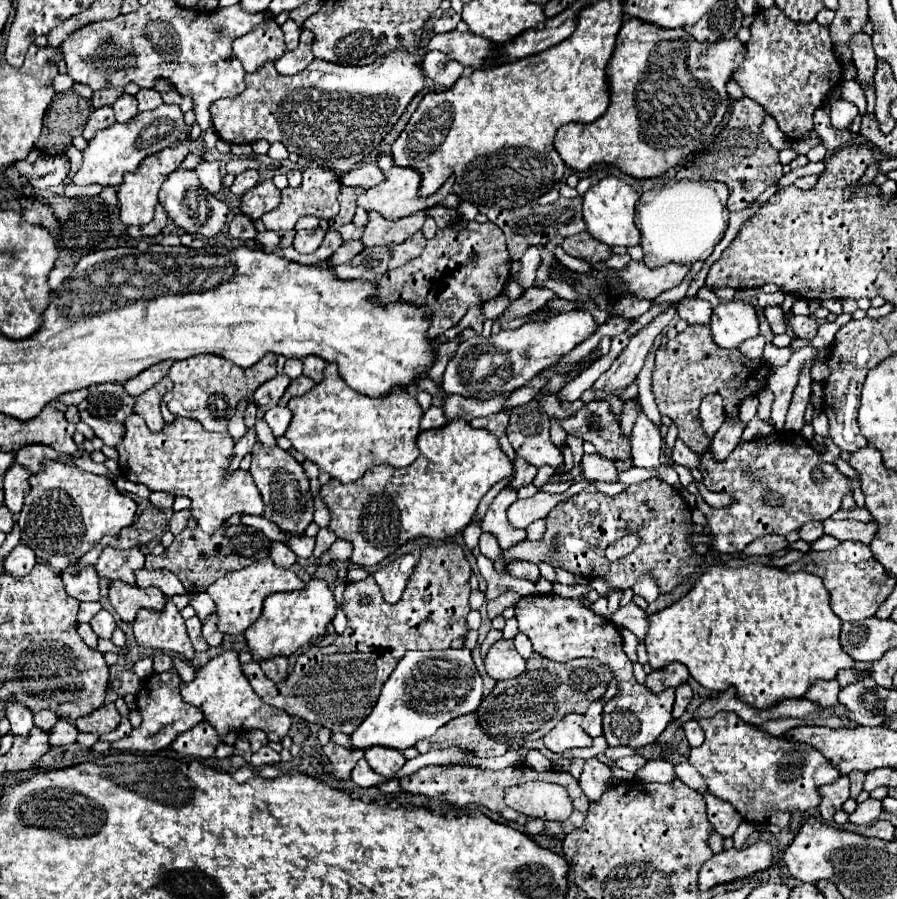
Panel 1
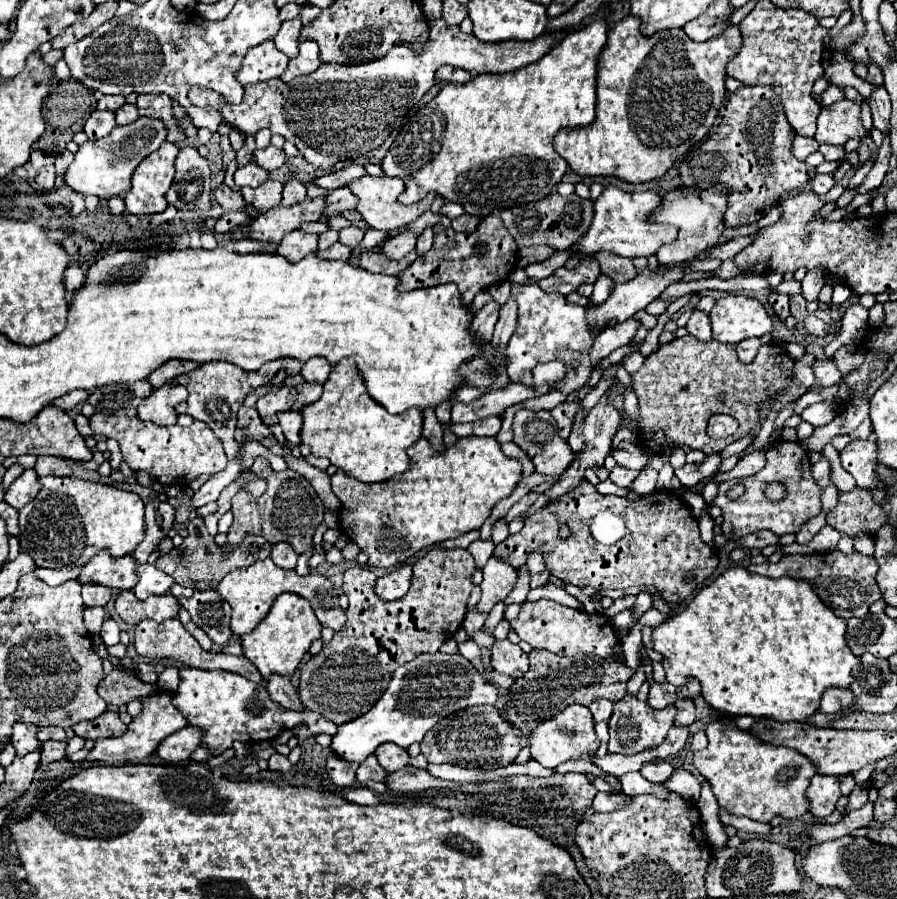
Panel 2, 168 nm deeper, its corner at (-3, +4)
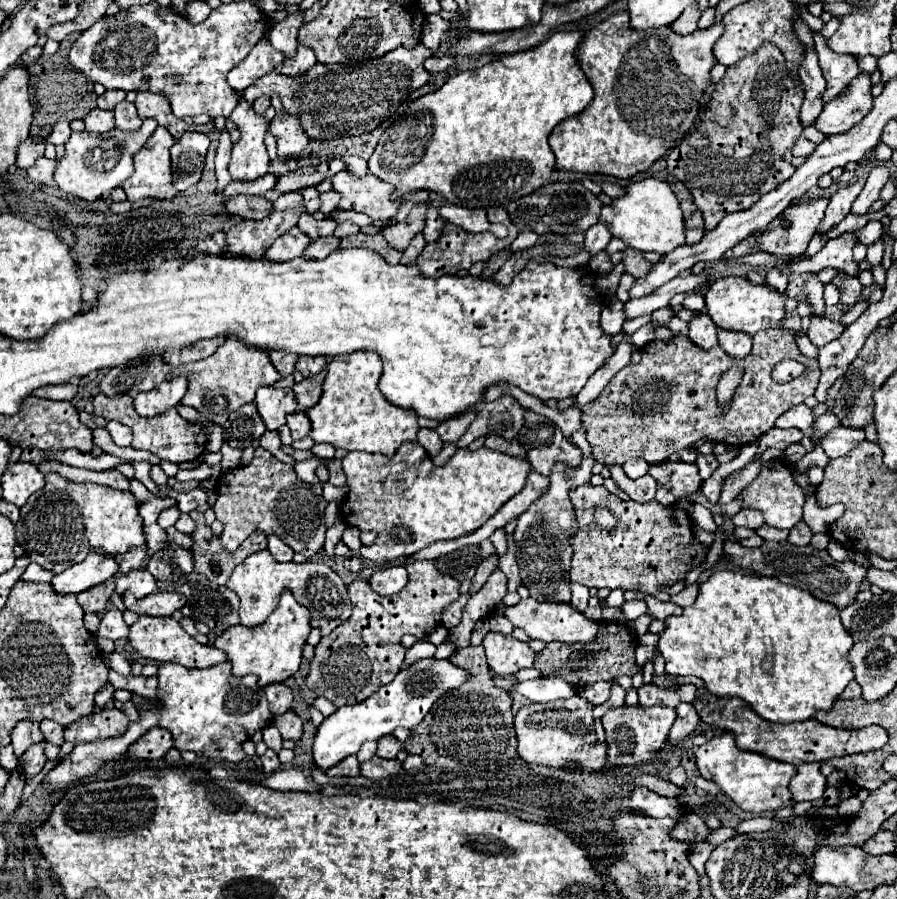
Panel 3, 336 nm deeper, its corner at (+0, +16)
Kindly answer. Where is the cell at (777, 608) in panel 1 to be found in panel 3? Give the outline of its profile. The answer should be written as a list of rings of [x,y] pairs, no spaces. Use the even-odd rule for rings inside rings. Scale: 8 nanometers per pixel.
[[[719,570],[699,586],[695,604],[683,608],[681,616],[665,618],[667,628],[659,634],[659,652],[665,658],[667,674],[697,676],[705,680],[713,696],[741,698],[761,718],[771,722],[809,720],[817,710],[827,710],[853,680],[845,660],[853,638],[839,620],[839,608],[815,600],[801,588],[787,586],[775,578],[745,574],[743,570]]]

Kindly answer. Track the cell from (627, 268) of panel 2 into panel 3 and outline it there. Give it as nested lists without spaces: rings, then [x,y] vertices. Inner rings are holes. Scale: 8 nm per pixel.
[[[625,248],[625,250],[623,250],[621,264],[625,266],[625,274],[631,274],[631,276],[635,276],[635,278],[645,276],[647,270],[651,268],[651,264],[643,258],[643,254],[641,254],[641,252],[635,252],[633,248]]]

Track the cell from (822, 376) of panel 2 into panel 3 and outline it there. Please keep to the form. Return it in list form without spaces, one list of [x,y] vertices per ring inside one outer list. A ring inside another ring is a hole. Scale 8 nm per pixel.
[[[787,328],[757,332],[753,336],[753,350],[743,360],[727,356],[719,346],[703,350],[687,336],[675,336],[669,342],[645,344],[645,348],[641,348],[641,362],[629,362],[621,368],[603,388],[599,398],[581,408],[581,420],[587,430],[593,456],[605,462],[605,466],[623,464],[635,456],[645,458],[649,464],[659,464],[677,450],[693,448],[701,438],[723,442],[727,446],[755,442],[761,434],[773,428],[775,420],[783,412],[811,396],[817,384],[817,358],[803,356]],[[785,358],[805,364],[807,372],[787,384],[777,384],[771,380],[771,370]],[[733,366],[743,368],[743,378],[733,394],[729,410],[723,412],[715,390],[723,372]]]

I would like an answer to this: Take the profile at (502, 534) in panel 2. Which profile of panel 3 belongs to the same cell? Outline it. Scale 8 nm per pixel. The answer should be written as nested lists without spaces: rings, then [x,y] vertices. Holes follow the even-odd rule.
[[[501,528],[501,530],[497,530],[495,534],[491,534],[491,538],[489,538],[491,542],[493,542],[493,546],[495,546],[495,550],[499,552],[499,556],[503,556],[505,554],[505,550],[507,550],[507,538],[505,538],[505,530]]]

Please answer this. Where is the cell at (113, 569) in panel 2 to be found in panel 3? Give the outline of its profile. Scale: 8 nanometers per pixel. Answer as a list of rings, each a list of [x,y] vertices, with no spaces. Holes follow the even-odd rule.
[[[89,552],[87,558],[75,566],[69,566],[61,574],[57,574],[51,584],[55,592],[67,594],[67,592],[83,592],[95,584],[101,584],[109,578],[113,578],[119,572],[119,564],[115,558],[107,554]]]

